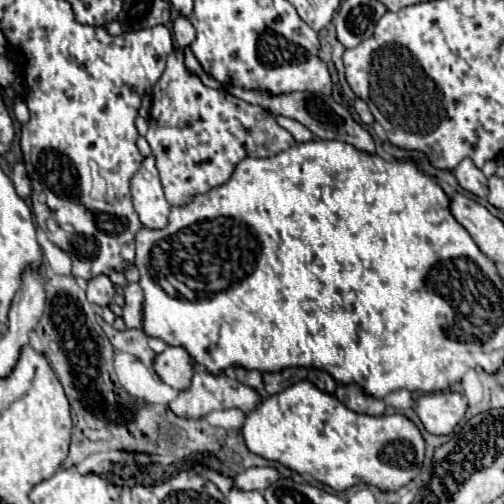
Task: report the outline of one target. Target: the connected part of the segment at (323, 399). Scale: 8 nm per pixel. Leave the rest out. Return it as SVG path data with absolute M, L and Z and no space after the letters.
M310 381L294 383L290 385L290 389L284 389L278 395L266 395L258 403L258 407L246 415L240 433L252 453L270 461L278 461L300 475L310 475L312 479L332 487L334 491L344 491L358 483L396 491L418 475L424 461L424 439L408 417L398 413L382 417L354 413L346 409L334 395L320 391Z

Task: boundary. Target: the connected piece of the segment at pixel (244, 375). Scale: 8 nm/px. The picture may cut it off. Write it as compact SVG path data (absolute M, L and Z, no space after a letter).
M234 369L236 371L236 379L256 391L264 391L264 379L262 373L258 371L246 371L246 369Z

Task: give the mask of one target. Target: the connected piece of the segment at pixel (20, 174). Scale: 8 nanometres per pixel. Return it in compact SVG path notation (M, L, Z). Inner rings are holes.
M20 159L14 169L12 169L12 183L16 187L16 193L22 197L22 199L28 199L30 197L30 179L26 175L26 167L24 167L24 161Z

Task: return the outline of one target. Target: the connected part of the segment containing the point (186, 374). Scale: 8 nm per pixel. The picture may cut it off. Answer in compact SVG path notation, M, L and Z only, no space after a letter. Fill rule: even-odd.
M166 347L154 359L154 371L158 373L158 377L166 385L170 385L178 391L182 391L190 385L192 367L194 367L194 363L190 361L190 355L182 347Z

